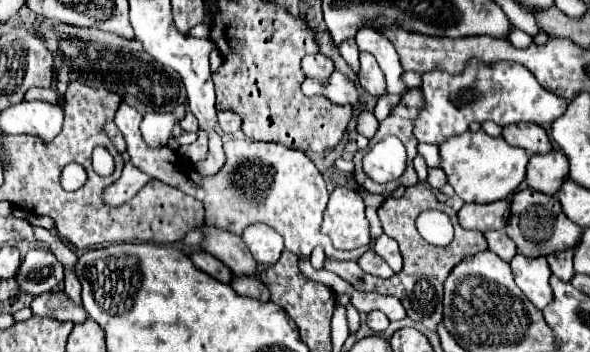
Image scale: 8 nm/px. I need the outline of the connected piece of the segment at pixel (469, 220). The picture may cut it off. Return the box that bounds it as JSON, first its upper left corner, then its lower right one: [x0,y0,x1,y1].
[457,200,509,232]

